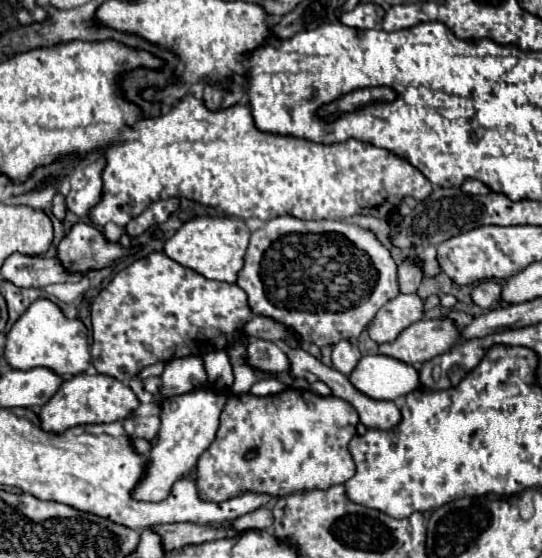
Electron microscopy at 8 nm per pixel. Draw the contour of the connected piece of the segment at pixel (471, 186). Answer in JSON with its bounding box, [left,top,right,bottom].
[461,178,489,194]

